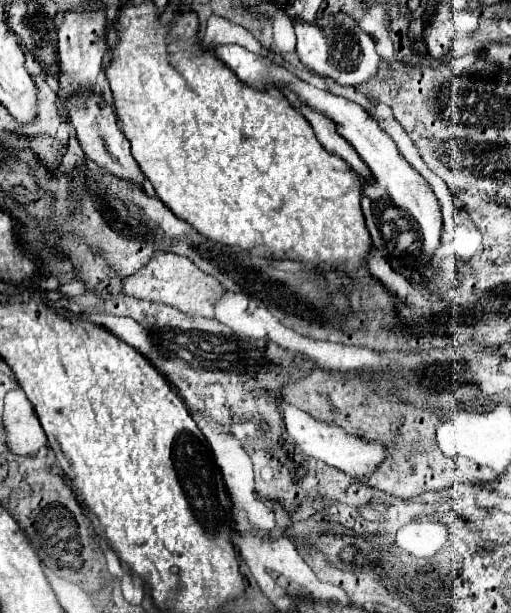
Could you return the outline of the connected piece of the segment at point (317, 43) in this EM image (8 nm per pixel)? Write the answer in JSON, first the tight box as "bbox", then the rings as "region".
{"bbox":[293,14,379,86],"region":[[[335,14],[329,26],[317,26],[315,22],[295,18],[293,28],[297,34],[297,54],[301,62],[317,74],[329,76],[343,86],[359,86],[377,74],[379,54],[375,52],[375,42],[347,14]]]}

